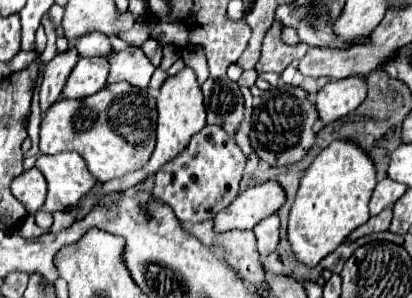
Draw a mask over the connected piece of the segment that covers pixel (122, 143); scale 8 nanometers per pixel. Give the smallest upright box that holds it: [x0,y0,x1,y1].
[40,83,156,183]

